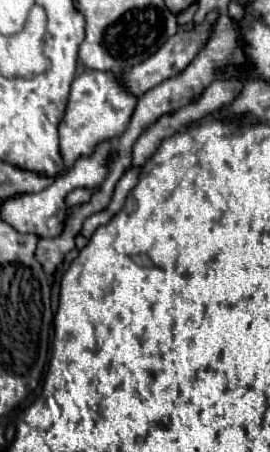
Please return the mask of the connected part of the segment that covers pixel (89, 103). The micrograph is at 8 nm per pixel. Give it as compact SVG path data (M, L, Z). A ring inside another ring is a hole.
M85 72L77 76L71 84L69 100L65 114L59 122L59 152L63 158L63 174L73 168L75 160L79 156L91 156L95 152L95 144L101 144L103 140L115 140L119 138L133 114L133 108L137 104L137 98L123 90L123 86L117 82L117 74L113 72Z

